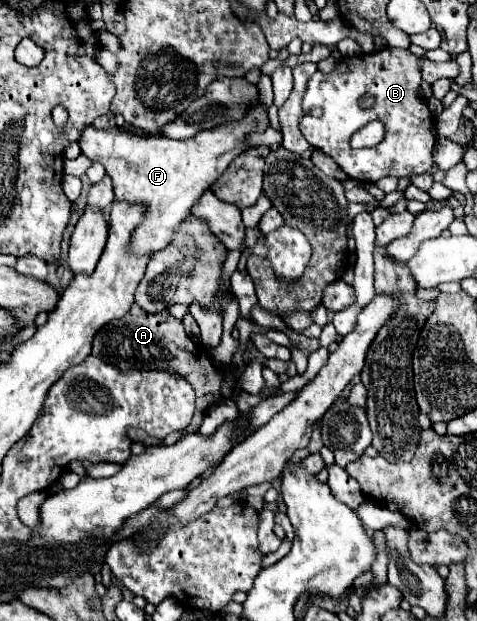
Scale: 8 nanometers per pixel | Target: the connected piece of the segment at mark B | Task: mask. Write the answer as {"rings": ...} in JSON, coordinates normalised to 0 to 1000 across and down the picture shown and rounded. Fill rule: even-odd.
{"rings":[[[801,77],[799,82],[769,89],[744,89],[744,92],[719,92],[706,108],[677,121],[677,118],[660,118],[648,127],[644,137],[644,150],[635,156],[635,192],[627,198],[627,208],[635,214],[635,221],[652,230],[652,237],[686,246],[736,288],[748,288],[757,295],[786,295],[799,285],[824,282],[824,285],[862,285],[874,279],[891,279],[904,262],[908,262],[908,240],[912,240],[912,221],[908,221],[908,195],[904,195],[904,182],[895,176],[895,166],[881,158],[881,137],[885,132],[878,98],[887,92],[874,92],[857,82],[843,77]],[[669,172],[677,176],[673,188],[656,188],[648,182],[648,176]],[[795,192],[807,198],[807,224],[782,237],[782,240],[740,240],[732,233],[736,217],[757,208],[761,201],[769,201],[774,195]]]}

